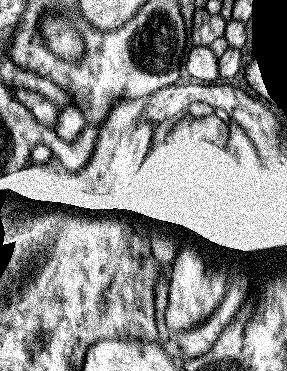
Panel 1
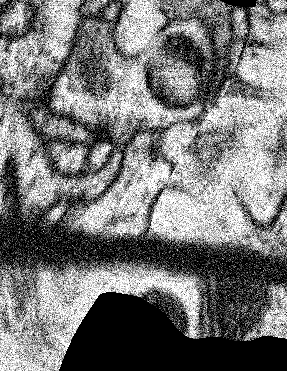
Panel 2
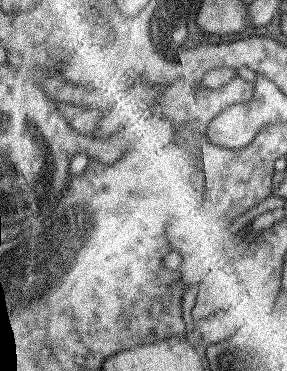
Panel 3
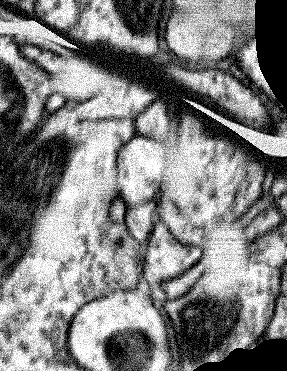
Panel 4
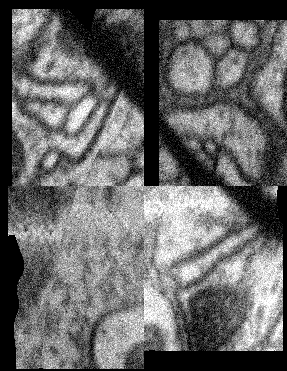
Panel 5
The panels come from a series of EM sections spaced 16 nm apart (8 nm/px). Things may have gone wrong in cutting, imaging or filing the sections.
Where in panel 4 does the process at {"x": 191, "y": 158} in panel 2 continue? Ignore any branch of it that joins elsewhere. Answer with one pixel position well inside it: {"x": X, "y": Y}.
{"x": 155, "y": 122}

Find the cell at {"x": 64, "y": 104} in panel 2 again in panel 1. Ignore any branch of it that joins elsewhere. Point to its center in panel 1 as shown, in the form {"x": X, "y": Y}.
{"x": 162, "y": 32}

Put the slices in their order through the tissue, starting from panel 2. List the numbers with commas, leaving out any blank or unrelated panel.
2, 3, 1, 5, 4

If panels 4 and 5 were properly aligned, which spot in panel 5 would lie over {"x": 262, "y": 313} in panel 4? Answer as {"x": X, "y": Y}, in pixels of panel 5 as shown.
{"x": 269, "y": 314}

